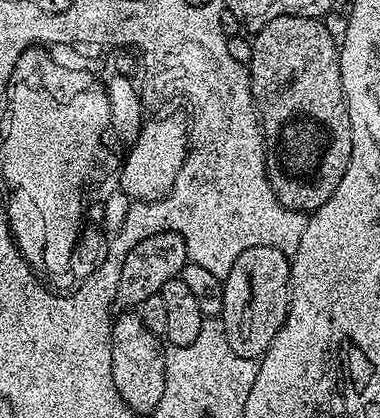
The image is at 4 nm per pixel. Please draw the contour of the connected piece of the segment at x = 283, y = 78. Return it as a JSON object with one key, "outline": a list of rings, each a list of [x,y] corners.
{"outline":[[[278,16],[278,20],[270,20],[270,24],[255,31],[252,38],[252,98],[264,132],[266,176],[277,200],[286,208],[301,212],[317,210],[334,196],[334,188],[338,188],[342,176],[346,176],[346,164],[350,164],[352,151],[348,102],[342,92],[340,51],[337,39],[332,39],[324,24],[319,18]]]}

